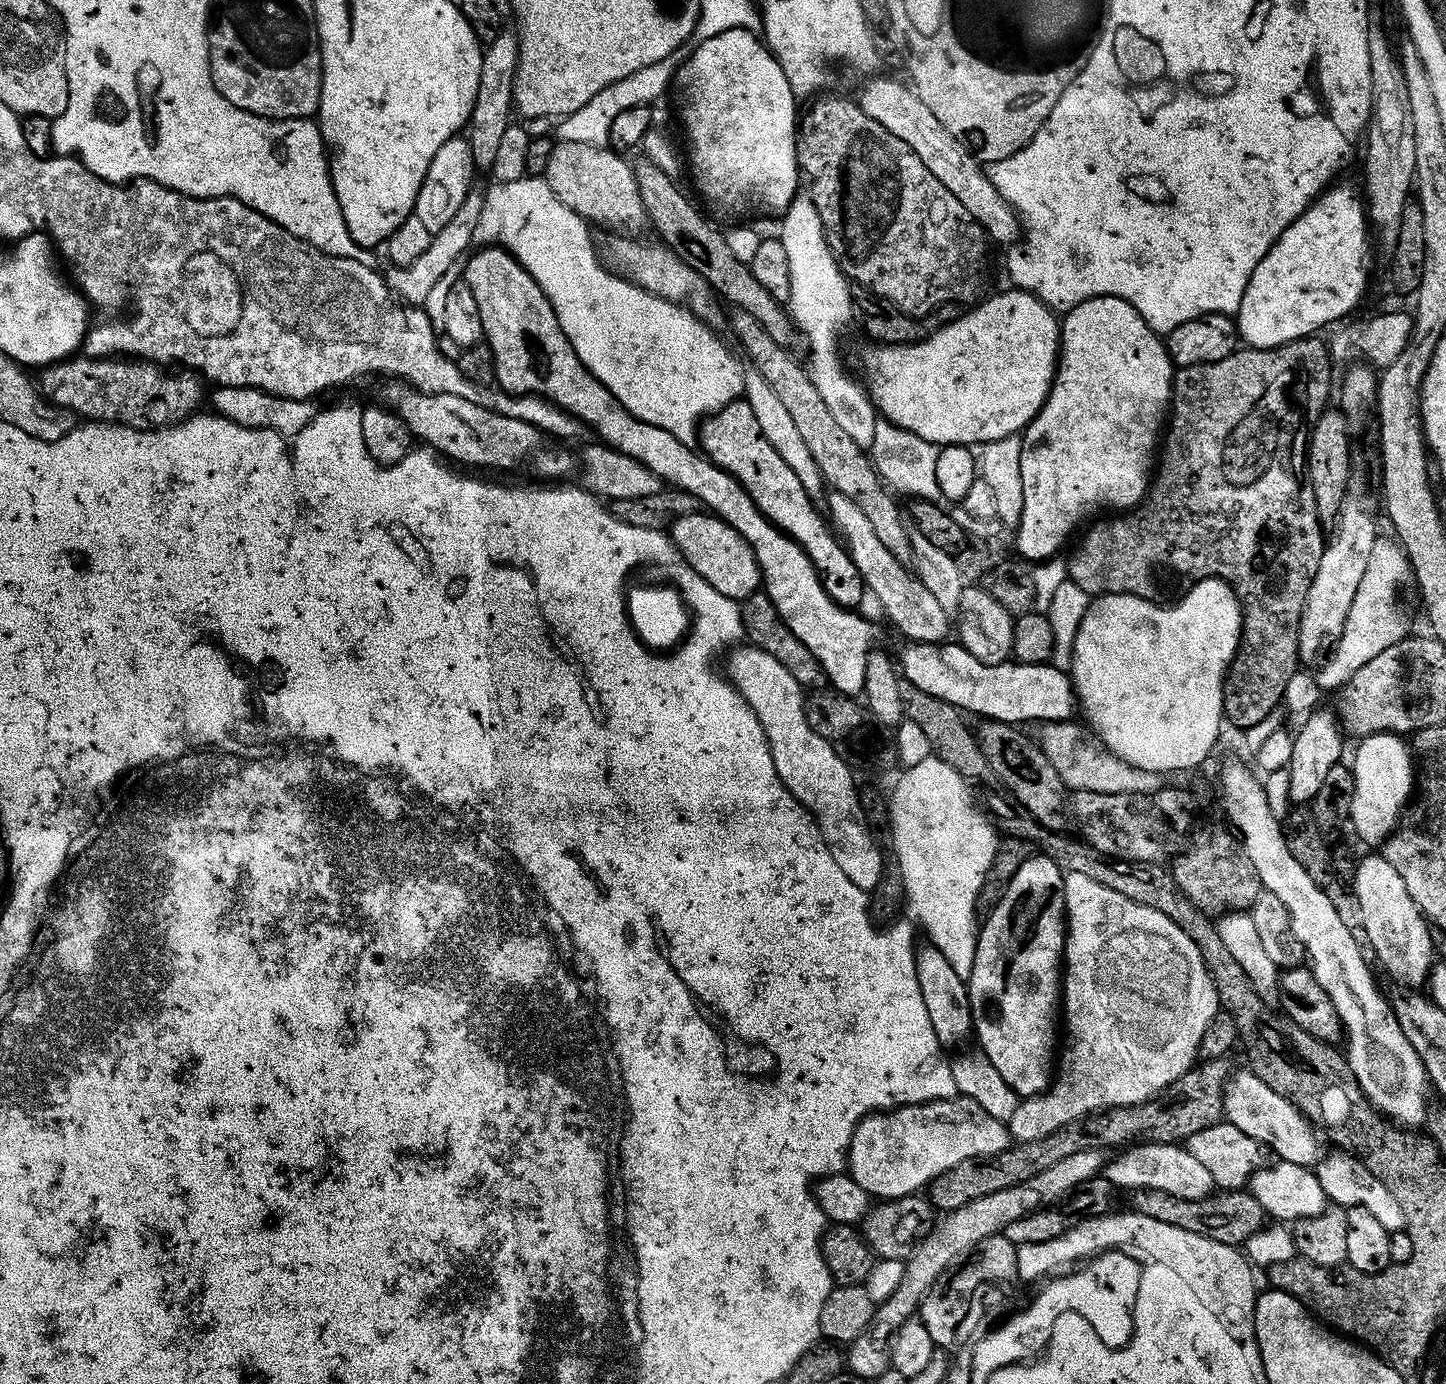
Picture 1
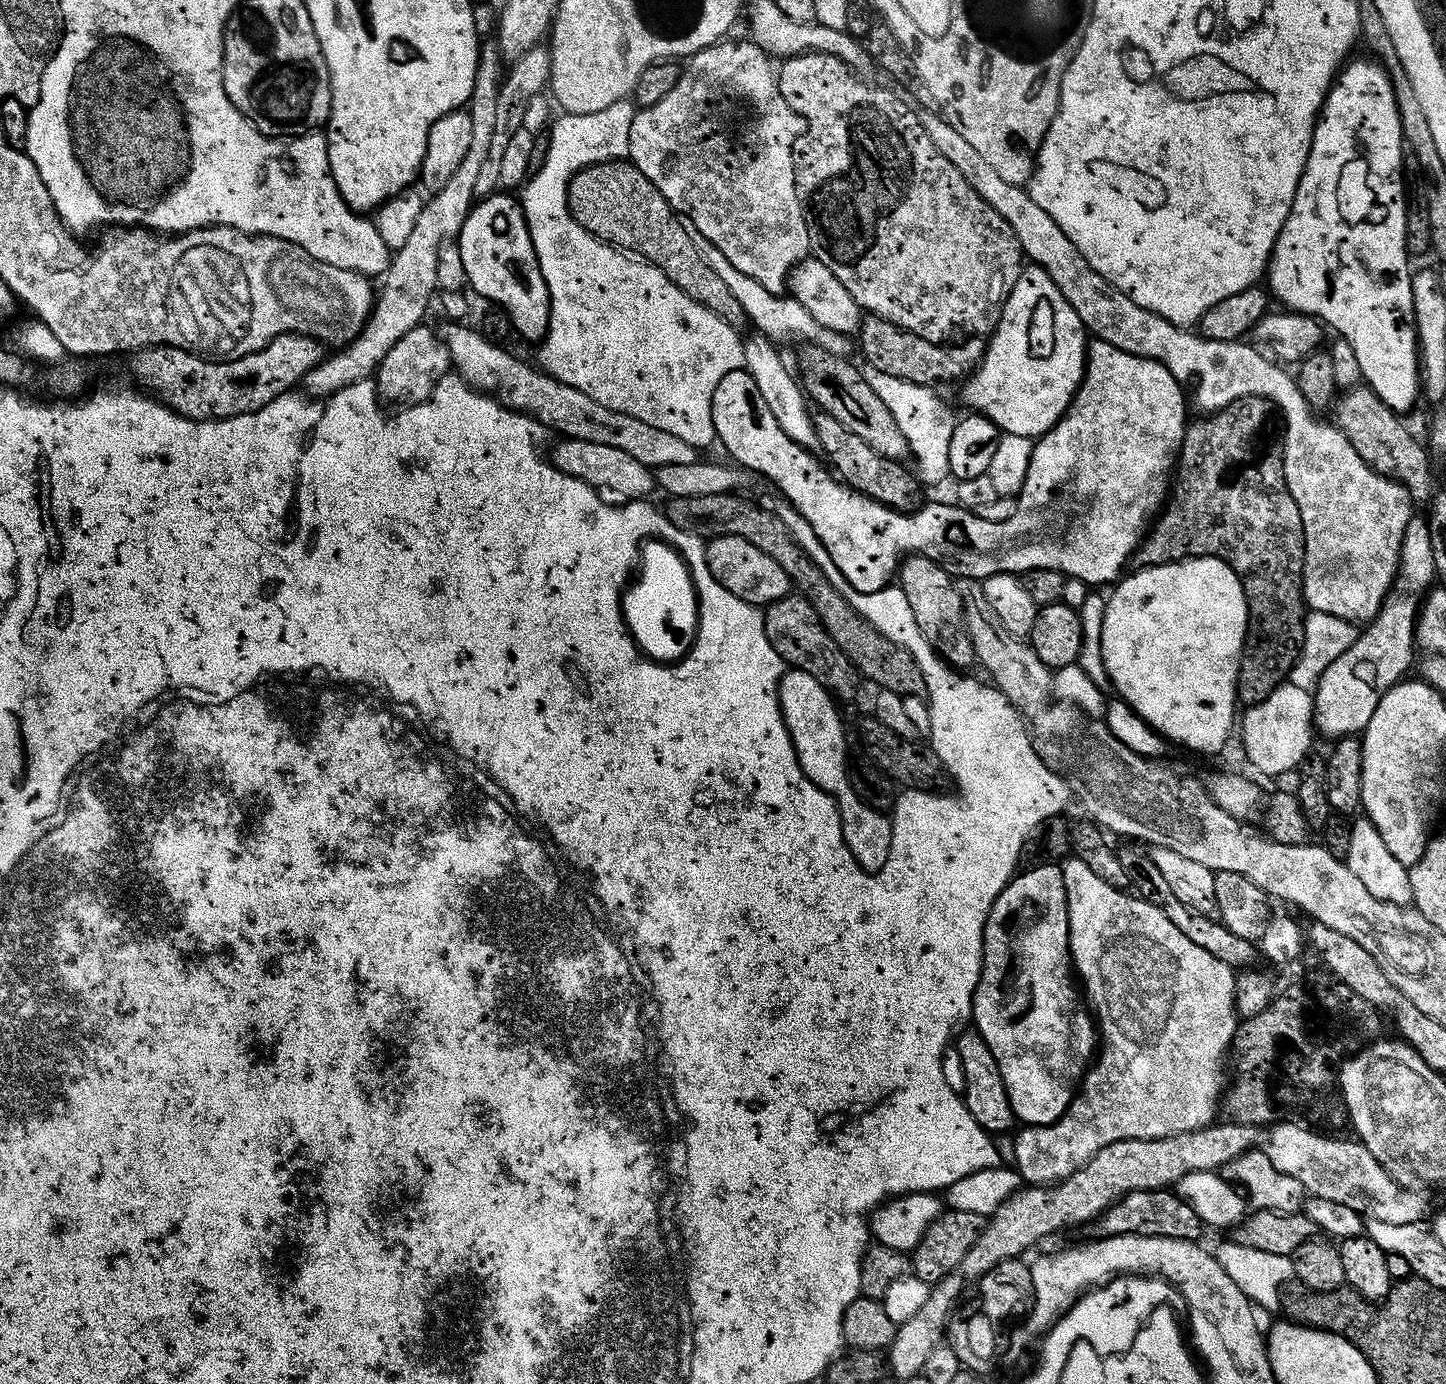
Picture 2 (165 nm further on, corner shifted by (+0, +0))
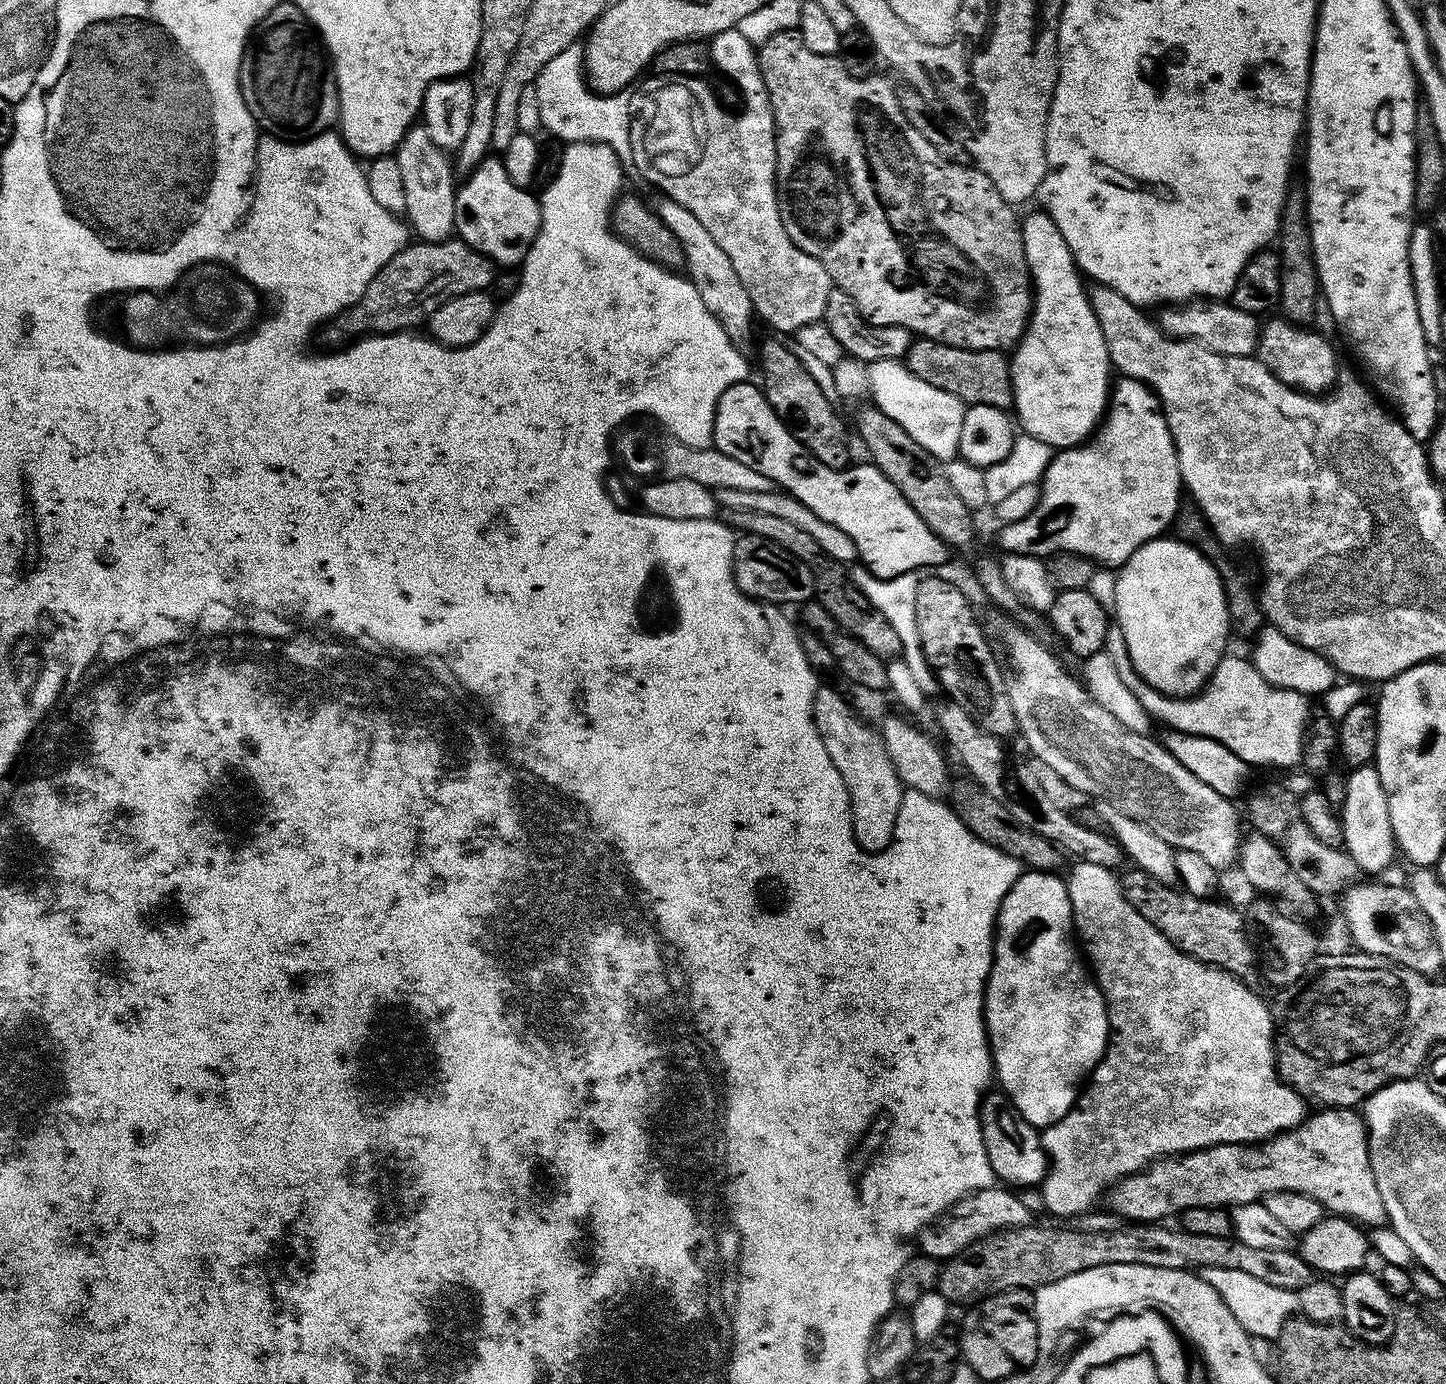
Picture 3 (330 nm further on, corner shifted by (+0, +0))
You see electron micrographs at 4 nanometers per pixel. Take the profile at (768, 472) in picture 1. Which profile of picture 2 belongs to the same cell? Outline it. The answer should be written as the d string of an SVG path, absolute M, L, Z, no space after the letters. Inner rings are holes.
M1093 339L1088 345L1088 354L1084 361L1084 376L1080 380L1080 385L1076 387L1072 405L1064 411L1060 421L1050 431L1044 433L1043 436L1033 443L1028 477L1018 493L1017 509L1006 521L986 521L983 518L978 518L972 510L965 510L955 502L949 502L949 504L928 504L921 512L919 510L896 512L893 508L888 508L886 505L870 499L869 496L863 496L862 493L855 492L847 484L836 479L833 473L819 459L816 461L809 449L803 448L801 444L795 444L786 434L786 430L782 430L782 426L778 426L778 421L775 420L774 414L770 414L770 406L766 406L766 402L758 391L754 378L744 368L730 370L730 374L726 374L726 378L722 378L722 382L718 382L718 386L714 386L712 417L714 418L716 440L719 443L724 443L725 450L733 456L731 459L739 467L748 469L749 472L757 477L765 476L780 491L777 493L787 500L789 504L794 505L798 510L799 519L808 523L809 530L820 539L820 544L824 547L825 554L832 559L833 566L840 571L841 577L839 579L843 583L852 586L856 591L870 592L887 588L893 577L897 575L901 559L909 554L925 556L934 562L938 562L953 578L979 580L982 582L986 577L993 576L999 572L1010 572L1013 574L1025 572L1025 574L1031 574L1038 568L1049 568L1050 570L1063 572L1065 577L1071 578L1073 581L1089 586L1100 586L1096 584L1109 583L1108 585L1111 585L1125 571L1125 569L1123 570L1124 563L1130 560L1130 557L1135 553L1142 537L1145 535L1146 529L1149 527L1150 518L1155 517L1161 511L1162 505L1165 503L1170 491L1170 481L1173 479L1176 461L1180 455L1180 443L1184 440L1186 421L1189 419L1188 408L1184 405L1184 392L1180 388L1183 388L1181 381L1176 380L1174 374L1170 374L1170 370L1162 362L1151 360L1138 354L1130 354L1126 350L1118 350L1118 346L1110 346L1110 342Z

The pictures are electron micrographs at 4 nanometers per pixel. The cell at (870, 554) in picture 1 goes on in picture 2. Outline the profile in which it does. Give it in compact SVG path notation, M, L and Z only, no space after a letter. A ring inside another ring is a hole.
M753 334L744 340L744 368L754 378L758 386L758 391L770 406L770 414L774 414L778 426L786 430L786 434L795 444L801 444L803 448L812 450L817 447L816 428L812 424L813 413L810 409L806 393L797 377L790 369L784 365L784 360L780 357L781 350L775 343L761 334Z

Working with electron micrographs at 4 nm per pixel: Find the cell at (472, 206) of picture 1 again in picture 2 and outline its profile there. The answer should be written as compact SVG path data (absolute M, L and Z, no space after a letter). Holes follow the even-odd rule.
M537 46L526 50L522 58L511 61L512 68L503 75L498 90L498 110L494 121L494 139L490 141L490 150L486 153L486 160L482 162L478 178L474 185L474 194L477 198L491 196L501 187L500 175L502 174L502 157L506 151L506 145L510 143L510 134L514 134L523 128L523 118L526 113L526 106L530 98L543 93L548 88L550 76L550 54L547 47Z

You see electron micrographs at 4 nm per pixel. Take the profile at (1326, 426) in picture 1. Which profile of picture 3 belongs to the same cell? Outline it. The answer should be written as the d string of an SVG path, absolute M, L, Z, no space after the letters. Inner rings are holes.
M1300 186L1289 187L1280 215L1280 229L1276 231L1280 258L1280 302L1278 305L1283 319L1290 324L1308 326L1315 318L1315 302L1322 296L1320 280L1316 277L1316 263L1312 253L1312 239L1308 225L1308 201Z

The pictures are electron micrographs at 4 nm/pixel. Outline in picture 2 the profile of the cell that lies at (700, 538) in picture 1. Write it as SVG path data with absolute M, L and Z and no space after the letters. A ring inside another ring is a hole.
M713 536L707 541L704 549L706 562L710 566L710 574L721 584L727 592L742 598L742 602L755 604L757 606L767 606L776 600L789 595L793 591L792 580L770 558L770 554L762 554L758 546L750 546L746 538L737 536Z

